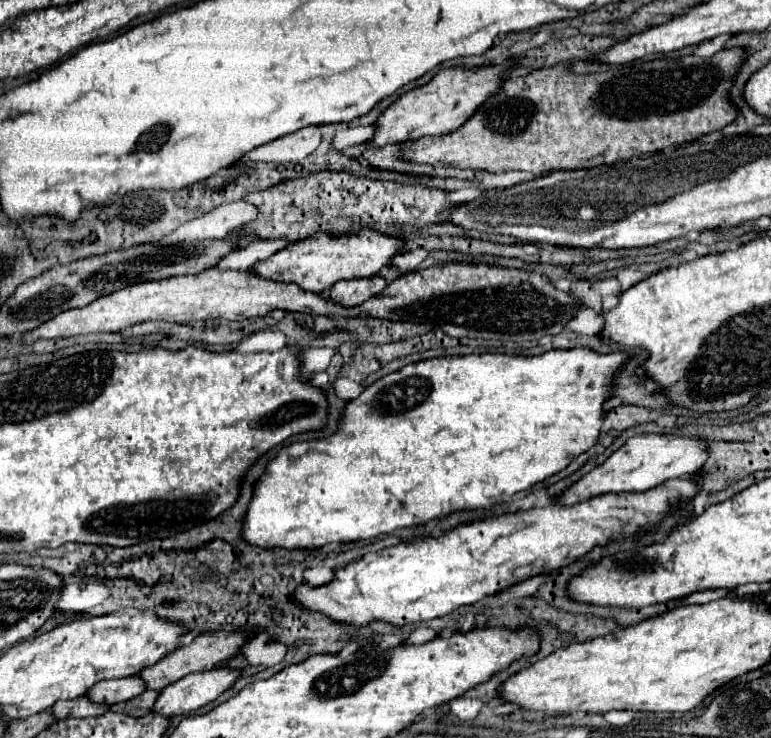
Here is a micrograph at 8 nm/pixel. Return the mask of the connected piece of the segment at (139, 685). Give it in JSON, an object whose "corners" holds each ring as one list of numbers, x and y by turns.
{"corners":[[134,675,134,677,124,677,124,679,112,679,112,681,100,681,94,687,90,687,90,691,86,693,86,697,92,703,120,703,120,701,128,701,132,699,136,693,144,691,144,683]]}

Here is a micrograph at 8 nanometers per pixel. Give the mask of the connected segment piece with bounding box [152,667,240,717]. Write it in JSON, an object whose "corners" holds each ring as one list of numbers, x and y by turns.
{"corners":[[228,667,186,675,184,679,174,681,160,691,156,703,152,705,152,713,174,717,196,711,198,707,208,705,228,687,232,687,238,677,240,673]]}

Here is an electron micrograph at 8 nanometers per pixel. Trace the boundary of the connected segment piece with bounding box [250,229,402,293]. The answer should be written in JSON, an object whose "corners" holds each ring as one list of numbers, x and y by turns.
{"corners":[[362,229,358,233,346,233,346,235,330,235,330,233,316,233,308,239,290,243,288,247,280,249,278,253,270,255,264,261,258,261,250,267,256,275,272,281,282,283,296,283,304,291,322,293,330,289,336,281,342,279,360,279,360,277,372,277,380,273,380,269,392,261,396,253,402,251,402,241,372,229]]}

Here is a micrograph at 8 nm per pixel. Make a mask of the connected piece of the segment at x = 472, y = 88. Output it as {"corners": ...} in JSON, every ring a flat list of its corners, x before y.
{"corners":[[508,63,502,65,490,65,480,69,442,69,438,71,430,83,422,87,414,87,412,91,400,95,388,109,380,113,376,119,374,135,368,139,370,149,380,149,384,145,392,143,404,143,414,141,426,135,448,135,456,131,472,115,474,107,480,107,480,103,500,87,504,73,508,69]]}

